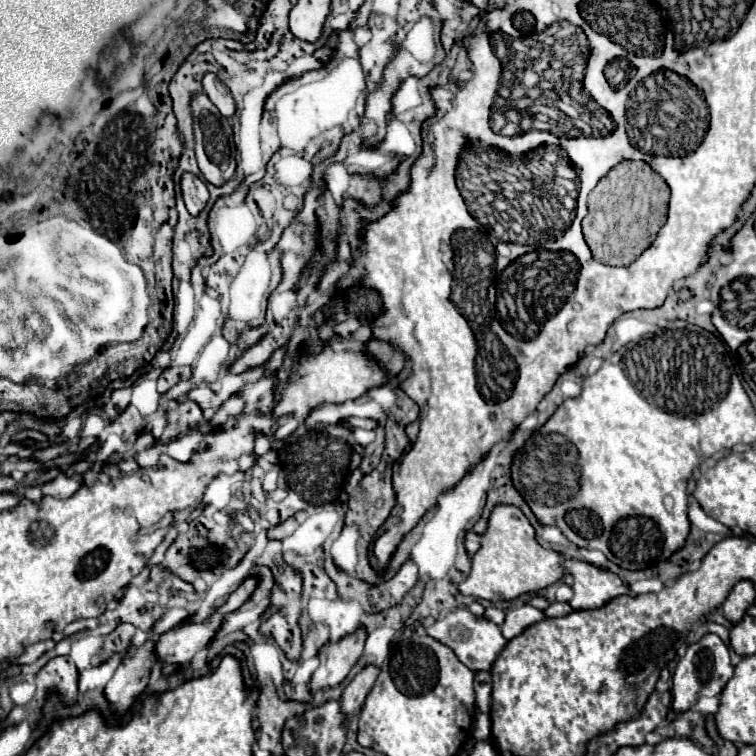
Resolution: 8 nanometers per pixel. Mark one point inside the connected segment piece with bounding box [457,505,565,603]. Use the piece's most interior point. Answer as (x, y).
(510, 563)

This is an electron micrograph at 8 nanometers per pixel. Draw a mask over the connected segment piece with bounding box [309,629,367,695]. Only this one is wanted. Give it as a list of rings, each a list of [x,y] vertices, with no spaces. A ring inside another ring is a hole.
[[[357,629],[357,633],[343,637],[337,645],[327,643],[325,647],[321,647],[321,651],[319,651],[321,665],[317,667],[317,671],[313,673],[313,677],[309,681],[311,695],[315,695],[317,691],[323,691],[323,689],[337,687],[349,675],[351,667],[361,657],[365,637],[367,637],[365,631]]]

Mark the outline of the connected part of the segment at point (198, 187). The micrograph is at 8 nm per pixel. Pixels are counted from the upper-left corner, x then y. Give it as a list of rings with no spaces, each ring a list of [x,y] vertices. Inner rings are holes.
[[[185,173],[181,179],[181,191],[183,191],[187,211],[193,217],[197,217],[209,201],[209,191],[207,191],[205,183],[201,179],[197,179],[193,173]]]

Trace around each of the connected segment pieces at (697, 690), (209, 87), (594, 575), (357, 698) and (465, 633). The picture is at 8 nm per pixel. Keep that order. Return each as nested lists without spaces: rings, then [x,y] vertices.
[[[713,633],[705,635],[701,641],[689,645],[685,657],[677,663],[677,669],[673,675],[673,689],[671,689],[673,693],[671,709],[675,713],[689,711],[699,701],[699,697],[713,697],[721,693],[731,677],[733,677],[733,665],[731,665],[729,647]]]
[[[207,73],[203,77],[203,89],[205,89],[205,95],[211,99],[211,103],[219,109],[219,113],[223,117],[233,117],[235,115],[237,107],[235,107],[231,91],[213,73]]]
[[[567,559],[565,569],[573,575],[575,595],[569,601],[573,609],[599,609],[619,595],[629,595],[629,587],[607,569],[577,559]]]
[[[369,665],[361,673],[357,673],[355,679],[345,687],[345,691],[341,695],[341,713],[347,717],[347,721],[353,715],[353,711],[359,709],[363,705],[363,701],[367,699],[371,687],[375,685],[377,675],[379,675],[379,669]]]
[[[457,609],[455,613],[449,613],[447,617],[441,619],[441,643],[451,647],[459,661],[467,665],[471,671],[489,671],[493,661],[497,659],[499,651],[507,645],[505,637],[501,637],[501,629],[485,619],[485,617],[475,617],[467,609]]]

